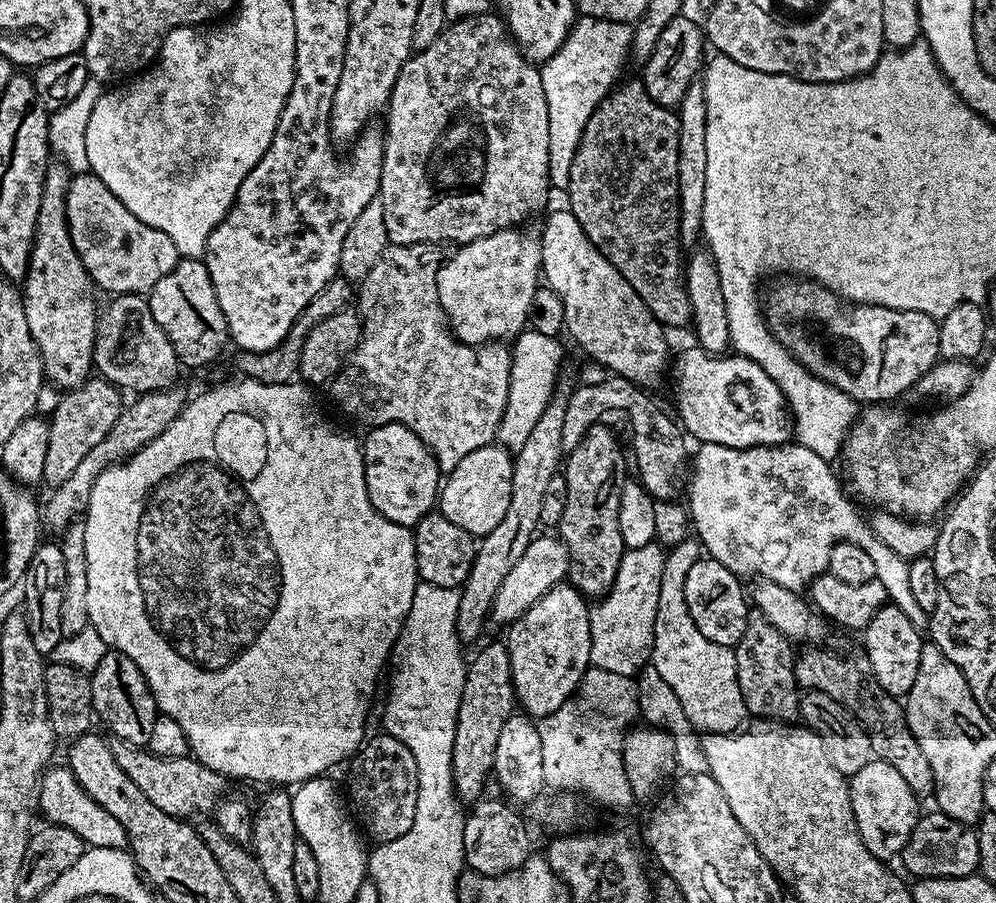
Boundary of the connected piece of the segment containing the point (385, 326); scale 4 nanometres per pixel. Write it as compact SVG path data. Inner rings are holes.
M434 244L391 245L364 280L359 281L360 343L351 353L347 367L331 381L330 389L341 410L367 426L404 424L414 430L414 434L422 438L424 445L436 457L441 473L447 474L466 454L497 439L500 420L504 417L508 401L512 357L509 349L500 348L504 346L499 343L473 346L457 340L450 331L438 298L436 275L440 272L442 256L436 251L438 248Z

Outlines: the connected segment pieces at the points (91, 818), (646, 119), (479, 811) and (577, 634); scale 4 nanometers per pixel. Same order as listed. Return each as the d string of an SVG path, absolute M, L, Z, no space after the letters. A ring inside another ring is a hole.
M49 767L40 780L39 815L49 824L60 824L63 828L74 830L74 834L78 834L78 838L82 838L88 848L127 849L128 835L122 822L118 822L114 814L102 810L102 806L98 806L98 802L94 802L90 794L86 794L86 790L77 782L71 768L56 767Z
M636 78L636 80L628 80L623 84L623 82L617 83L614 88L608 93L604 100L593 110L593 114L589 121L585 124L584 133L581 136L580 145L577 147L577 152L574 154L573 164L569 168L569 180L566 187L566 194L568 194L567 203L570 205L571 212L578 218L578 222L582 226L582 230L586 230L586 234L590 238L590 242L594 242L594 246L601 252L603 256L608 259L618 270L618 274L622 274L622 278L626 278L626 282L630 282L630 286L638 294L638 298L642 298L642 302L647 308L652 311L653 316L660 321L661 325L669 326L668 324L688 324L692 319L692 307L690 306L690 298L688 297L688 290L686 287L686 276L682 271L682 264L680 268L680 251L682 251L682 245L679 241L680 239L680 199L678 198L678 126L680 125L680 117L677 115L673 109L663 108L658 102L654 102L654 98L650 98L650 94L646 94L644 89L643 79Z
M480 798L471 805L472 813L467 813L464 821L464 855L466 864L473 872L481 872L483 876L502 876L520 868L530 855L528 849L528 828L524 820L515 812L511 803L500 800L484 800Z
M561 582L554 585L534 607L528 609L527 612L523 612L518 619L512 621L510 627L507 629L507 632L509 632L508 637L506 637L506 643L508 645L508 657L510 658L510 670L512 671L512 684L516 687L516 698L519 707L523 709L529 717L543 718L554 714L559 708L565 707L565 705L577 695L580 680L583 678L586 669L588 669L592 663L592 659L590 658L590 618L588 617L590 608L589 605L586 606L584 603L586 603L585 597L581 595L571 583Z

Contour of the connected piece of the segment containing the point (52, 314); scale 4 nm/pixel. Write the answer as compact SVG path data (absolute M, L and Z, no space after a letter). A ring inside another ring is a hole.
M49 163L48 173L44 176L44 193L42 206L38 210L36 236L32 240L28 275L22 281L26 326L44 360L45 377L60 390L78 388L93 375L92 351L96 345L98 319L98 307L96 308L96 300L92 297L92 278L84 268L78 250L74 250L65 216L69 179L67 164Z

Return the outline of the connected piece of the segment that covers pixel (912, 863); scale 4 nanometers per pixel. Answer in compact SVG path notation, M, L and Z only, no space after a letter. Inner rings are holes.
M932 810L932 813L921 815L916 821L914 830L902 850L904 868L912 878L962 878L971 876L980 867L978 838L976 828L959 824L944 812Z

